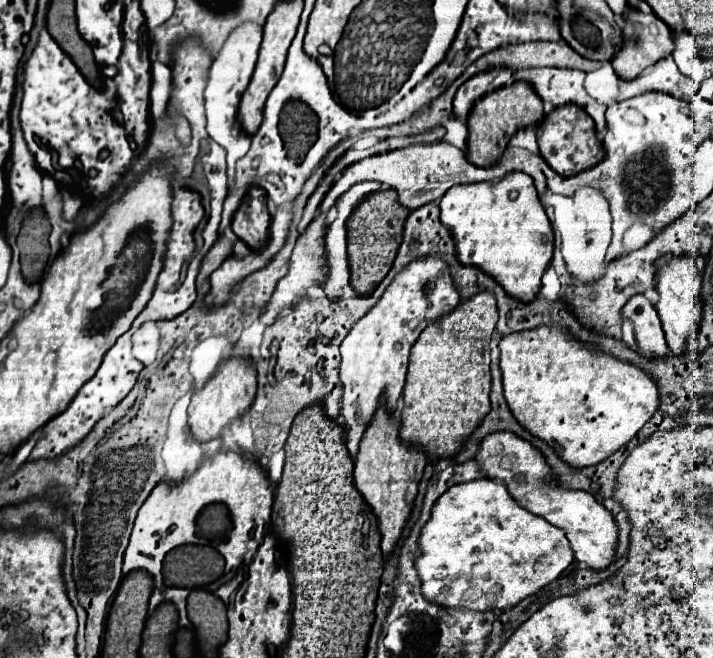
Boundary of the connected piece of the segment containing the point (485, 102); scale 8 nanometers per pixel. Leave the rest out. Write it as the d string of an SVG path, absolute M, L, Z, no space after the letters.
M514 82L510 86L502 86L490 94L484 94L474 102L470 114L468 114L468 140L466 140L466 158L476 166L490 166L494 164L502 150L506 148L508 140L520 126L538 124L544 116L542 100L534 92L534 88L528 82Z

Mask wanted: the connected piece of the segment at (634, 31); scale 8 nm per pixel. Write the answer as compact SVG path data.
M628 8L622 20L622 42L618 44L612 66L620 78L634 78L644 70L646 66L652 66L656 60L664 58L674 50L670 30L668 26L656 16L656 14L644 14L638 8Z

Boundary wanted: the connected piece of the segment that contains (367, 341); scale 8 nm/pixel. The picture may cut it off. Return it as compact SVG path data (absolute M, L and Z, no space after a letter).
M426 254L426 258L418 258L410 262L410 266L404 266L384 290L378 304L374 304L358 322L354 322L348 336L340 344L340 382L344 386L340 414L344 418L342 424L348 428L346 446L352 458L356 456L362 430L380 404L380 396L386 396L386 406L390 412L398 406L398 398L406 380L410 348L424 328L420 324L416 330L412 330L408 322L412 318L422 318L426 324L430 320L442 318L442 314L448 314L458 300L460 294L454 290L454 280L450 278L450 268L446 266L442 254Z

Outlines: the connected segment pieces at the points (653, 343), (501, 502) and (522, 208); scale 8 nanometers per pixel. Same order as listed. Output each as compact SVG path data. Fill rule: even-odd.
M634 294L620 310L620 316L622 316L622 340L630 348L638 350L644 356L648 354L650 358L668 354L660 318L644 294Z
M478 478L450 486L434 502L430 518L422 526L418 536L418 556L414 558L414 562L422 582L422 596L428 602L444 608L486 612L512 608L524 598L540 592L574 562L574 552L570 550L568 538L560 528L520 508L508 494L504 484L488 478Z
M510 172L506 178L494 180L494 182L474 182L474 184L462 184L452 186L440 200L440 220L450 228L454 240L458 258L462 264L472 264L494 276L498 282L502 282L504 290L508 294L516 296L522 302L530 302L536 298L540 290L540 278L546 270L546 266L552 260L554 252L554 234L550 228L550 220L538 200L538 192L534 186L534 180L528 174L522 172ZM510 192L518 192L518 198L510 198Z

